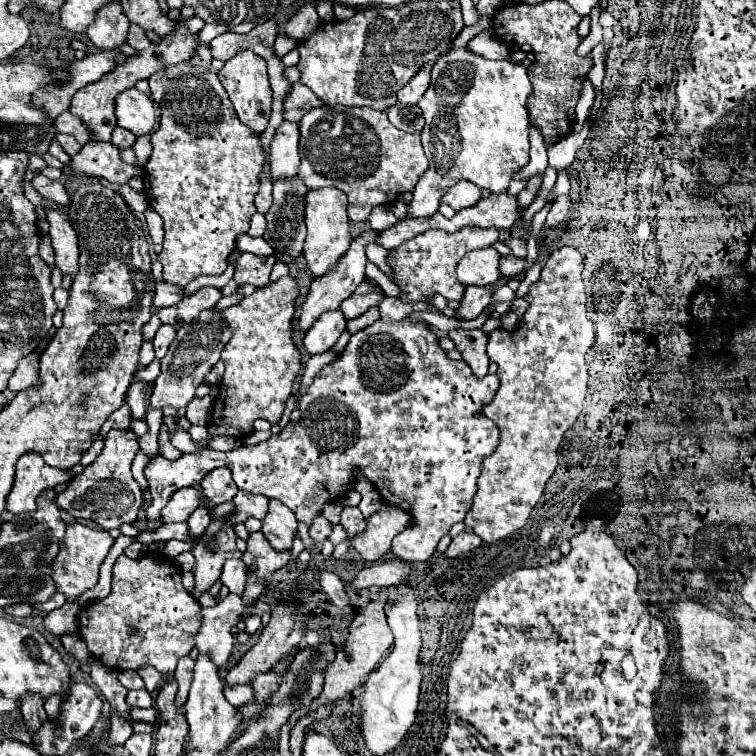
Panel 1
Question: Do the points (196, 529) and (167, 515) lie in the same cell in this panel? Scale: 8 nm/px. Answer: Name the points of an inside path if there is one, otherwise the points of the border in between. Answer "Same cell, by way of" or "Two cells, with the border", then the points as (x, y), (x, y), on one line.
Two cells, with the border (187, 522), (188, 519), (194, 514), (194, 511), (199, 510), (199, 508), (205, 508), (205, 510), (207, 510), (207, 512), (210, 515)

